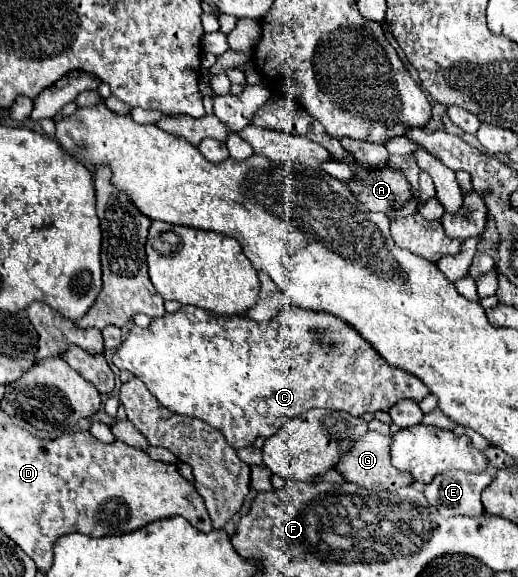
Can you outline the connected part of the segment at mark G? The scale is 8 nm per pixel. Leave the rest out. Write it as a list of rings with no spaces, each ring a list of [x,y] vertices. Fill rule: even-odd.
[[[366,432],[366,436],[354,440],[346,452],[342,452],[342,460],[334,464],[334,470],[344,476],[346,482],[364,486],[364,488],[374,488],[374,490],[386,490],[386,492],[396,492],[402,486],[410,486],[414,478],[408,472],[398,472],[388,456],[388,446],[390,446],[390,436],[382,436],[378,432]]]

